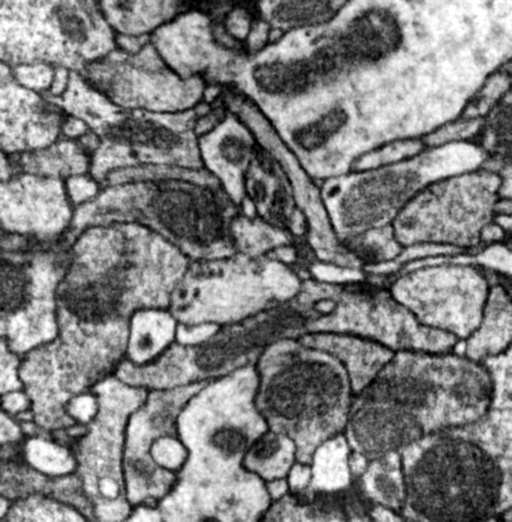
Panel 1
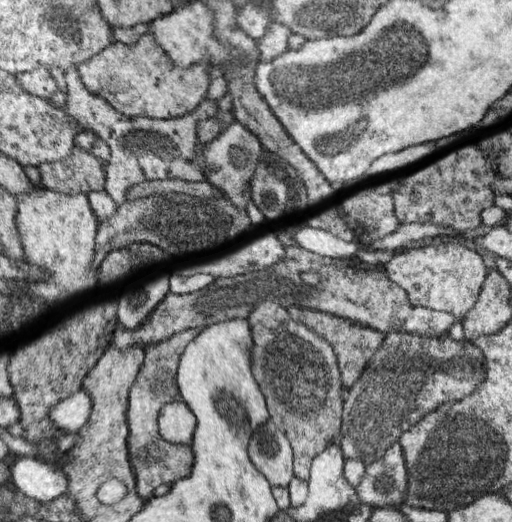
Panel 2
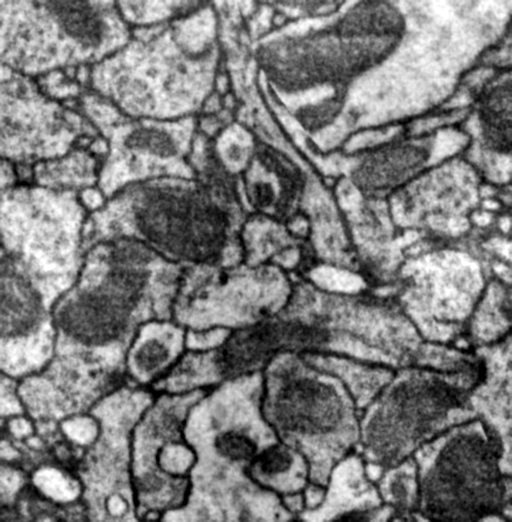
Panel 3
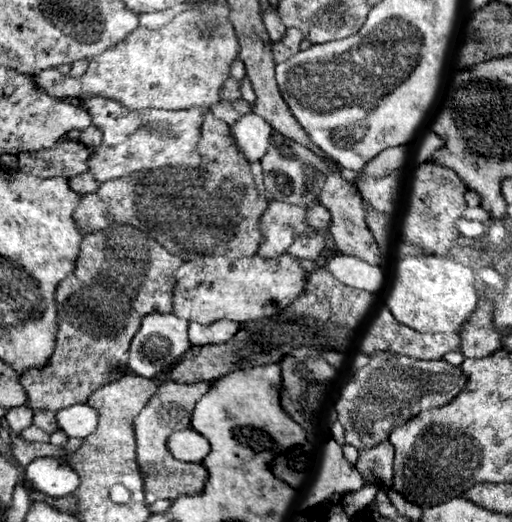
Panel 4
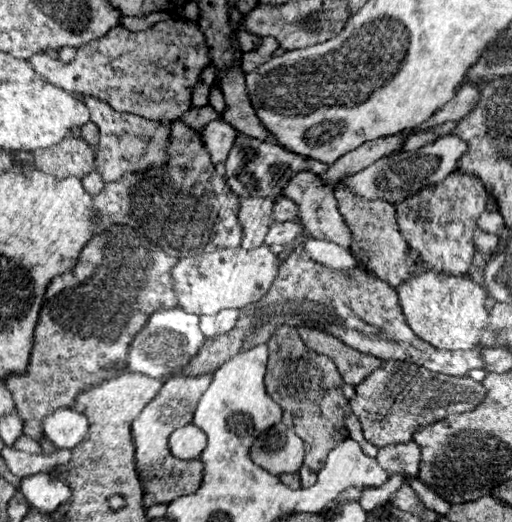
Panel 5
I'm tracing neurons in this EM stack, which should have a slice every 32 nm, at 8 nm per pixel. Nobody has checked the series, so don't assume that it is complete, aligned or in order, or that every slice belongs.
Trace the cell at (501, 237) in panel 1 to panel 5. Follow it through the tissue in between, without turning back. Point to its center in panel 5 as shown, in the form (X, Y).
(484, 243)

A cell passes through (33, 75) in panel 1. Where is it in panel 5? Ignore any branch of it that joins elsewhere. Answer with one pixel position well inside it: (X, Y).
(150, 76)

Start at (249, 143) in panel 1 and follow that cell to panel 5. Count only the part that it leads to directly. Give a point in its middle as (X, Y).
(218, 135)

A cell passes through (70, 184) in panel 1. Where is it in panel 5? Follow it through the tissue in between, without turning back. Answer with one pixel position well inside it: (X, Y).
(93, 184)

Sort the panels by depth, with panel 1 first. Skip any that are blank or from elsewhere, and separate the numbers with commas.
1, 2, 3, 4, 5

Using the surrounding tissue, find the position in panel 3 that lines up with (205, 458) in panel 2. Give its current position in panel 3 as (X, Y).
(199, 487)

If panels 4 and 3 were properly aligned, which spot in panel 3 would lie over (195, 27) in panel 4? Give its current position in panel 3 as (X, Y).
(183, 42)

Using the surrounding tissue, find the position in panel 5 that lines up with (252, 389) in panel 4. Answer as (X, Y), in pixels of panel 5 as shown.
(246, 373)

